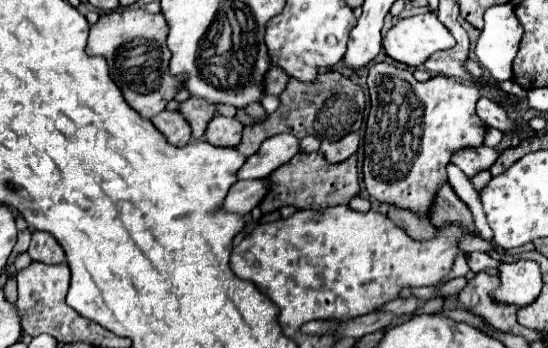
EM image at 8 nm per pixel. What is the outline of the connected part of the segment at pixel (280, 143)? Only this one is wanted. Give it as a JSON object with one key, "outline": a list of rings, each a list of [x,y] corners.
{"outline":[[[274,135],[262,143],[262,149],[248,157],[244,169],[240,171],[242,179],[266,179],[278,167],[286,165],[296,153],[300,153],[300,141],[292,135]]]}

